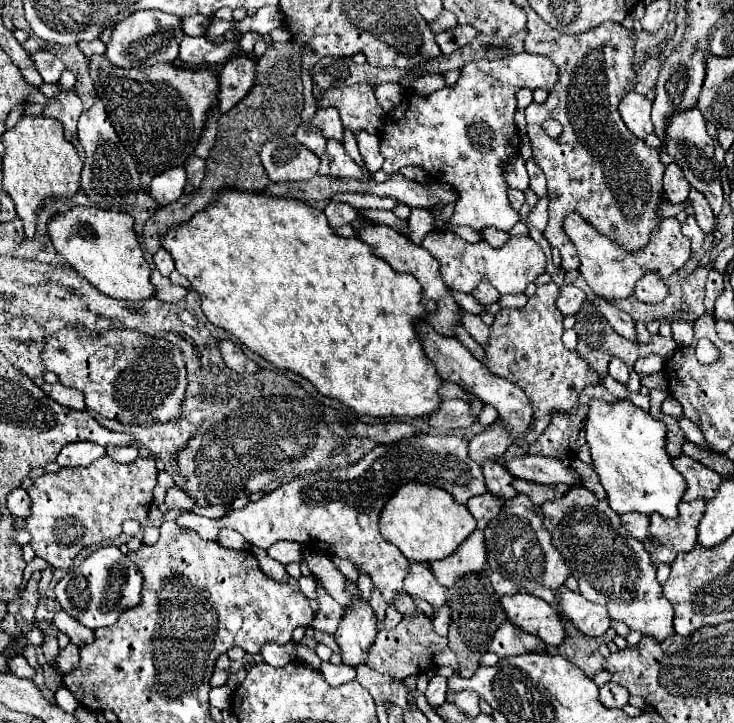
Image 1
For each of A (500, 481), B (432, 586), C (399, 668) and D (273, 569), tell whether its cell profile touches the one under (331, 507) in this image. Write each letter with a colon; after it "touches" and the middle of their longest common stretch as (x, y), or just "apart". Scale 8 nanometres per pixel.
A: touches (484, 478)
B: touches (405, 575)
C: touches (394, 596)
D: touches (258, 547)

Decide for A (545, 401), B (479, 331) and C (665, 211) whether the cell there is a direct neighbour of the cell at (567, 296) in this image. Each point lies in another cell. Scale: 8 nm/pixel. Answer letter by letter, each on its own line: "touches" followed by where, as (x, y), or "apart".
A: touches (557, 306)
B: apart
C: apart

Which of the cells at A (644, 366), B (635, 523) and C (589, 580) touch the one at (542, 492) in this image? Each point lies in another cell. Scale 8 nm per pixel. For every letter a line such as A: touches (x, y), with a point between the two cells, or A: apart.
A: apart
B: apart
C: touches (554, 498)

